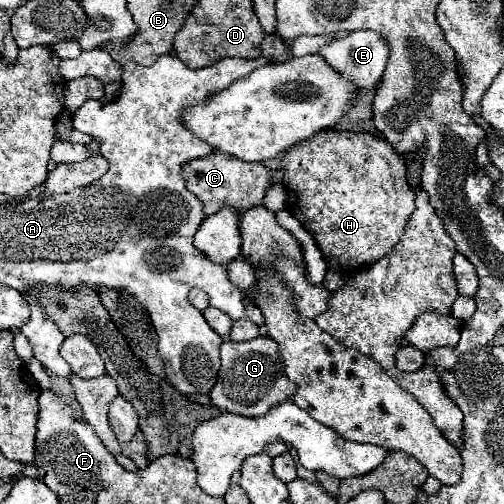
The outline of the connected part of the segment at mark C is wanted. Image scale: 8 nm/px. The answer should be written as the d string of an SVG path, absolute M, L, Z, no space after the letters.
M210 153L202 159L188 161L182 169L182 179L204 205L204 215L214 215L220 207L232 207L238 213L250 207L264 205L264 195L272 187L272 173L262 163L246 163L224 153Z

